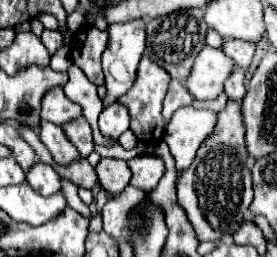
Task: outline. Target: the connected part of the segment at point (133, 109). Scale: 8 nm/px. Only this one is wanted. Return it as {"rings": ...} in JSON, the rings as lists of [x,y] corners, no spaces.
{"rings":[[[142,57],[140,65],[138,65],[138,75],[136,75],[134,85],[128,89],[128,93],[124,93],[118,99],[118,103],[122,103],[130,111],[130,117],[132,117],[130,129],[134,131],[136,139],[142,141],[142,143],[156,145],[164,135],[166,125],[164,125],[164,117],[162,117],[162,101],[164,101],[164,95],[168,91],[168,81],[170,81],[170,75],[162,67],[158,67],[148,57]]]}

